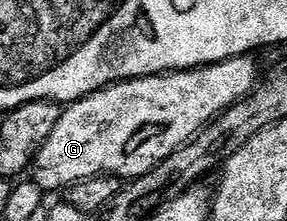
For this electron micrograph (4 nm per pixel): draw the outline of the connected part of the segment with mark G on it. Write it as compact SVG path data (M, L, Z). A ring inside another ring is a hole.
M253 56L229 58L225 62L216 62L210 66L199 66L196 70L174 70L168 74L152 74L146 78L128 78L126 82L115 82L111 86L102 86L94 94L88 94L86 98L80 98L78 102L68 103L61 111L59 124L55 124L51 136L47 136L47 144L43 144L43 148L38 152L36 158L33 159L31 167L32 181L37 183L37 187L42 192L49 192L49 190L61 192L64 191L65 187L74 186L75 183L81 182L84 178L96 178L105 175L122 180L132 180L143 176L147 172L151 172L151 168L155 168L163 160L167 160L167 156L171 156L171 152L175 152L180 146L187 145L189 139L197 135L204 126L209 125L214 118L217 118L227 108L234 106L236 102L242 102L253 91L259 82L255 59L256 57Z

